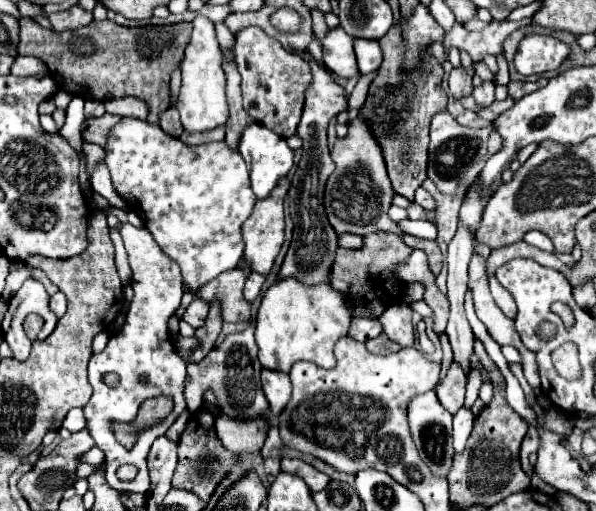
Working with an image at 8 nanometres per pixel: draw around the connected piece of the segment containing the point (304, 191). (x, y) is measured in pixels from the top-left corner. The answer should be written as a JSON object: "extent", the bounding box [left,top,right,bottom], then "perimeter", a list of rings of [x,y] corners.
{"extent":[278,54,346,284],"perimeter":[[[300,54],[300,56],[310,64],[314,80],[306,92],[302,120],[296,130],[296,134],[302,138],[302,160],[298,162],[296,174],[292,176],[290,190],[288,190],[290,216],[294,220],[294,238],[292,238],[290,250],[284,258],[284,264],[282,264],[278,276],[280,278],[286,278],[286,276],[296,278],[298,276],[306,284],[320,284],[320,282],[330,280],[328,272],[334,262],[334,252],[338,248],[338,234],[330,226],[326,212],[324,212],[324,204],[322,204],[324,184],[326,184],[328,176],[334,172],[334,162],[330,158],[330,150],[326,144],[326,128],[328,128],[328,122],[336,114],[346,110],[346,96],[344,96],[344,88],[332,80],[332,76],[328,74],[328,70],[324,68],[322,62],[316,62],[310,54]]]}

